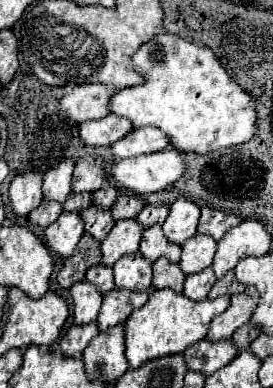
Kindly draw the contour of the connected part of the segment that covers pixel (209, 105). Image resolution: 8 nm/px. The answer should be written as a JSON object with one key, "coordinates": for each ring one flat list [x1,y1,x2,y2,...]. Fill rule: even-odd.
{"coordinates":[[156,34,150,42,144,42,136,50,136,54,132,54,130,70,142,74,142,82,132,88,116,90,114,98,110,100,110,112,130,118,134,128,142,126,160,128,170,138,170,144,184,154,188,152,208,154,218,148,248,142,252,138,256,130,254,100,234,80,228,78,228,74,224,72,224,68,220,66,218,58,212,54,210,48,192,44,174,34]]}

